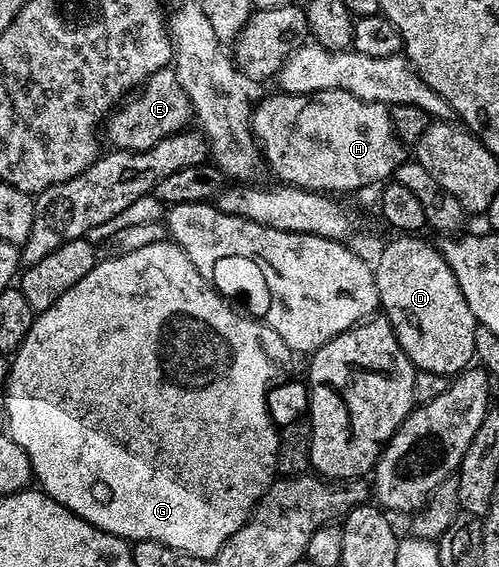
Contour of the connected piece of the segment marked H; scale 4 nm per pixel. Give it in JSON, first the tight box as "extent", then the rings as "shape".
{"extent":[251,90,406,192],"shape":[[[324,90],[314,94],[276,93],[252,107],[251,125],[268,169],[270,166],[281,177],[278,179],[282,183],[318,192],[361,190],[364,186],[376,187],[392,179],[402,162],[406,161],[406,147],[397,137],[389,115],[390,107],[385,103],[364,102],[359,100],[359,96],[351,96],[351,92],[342,90]]]}

